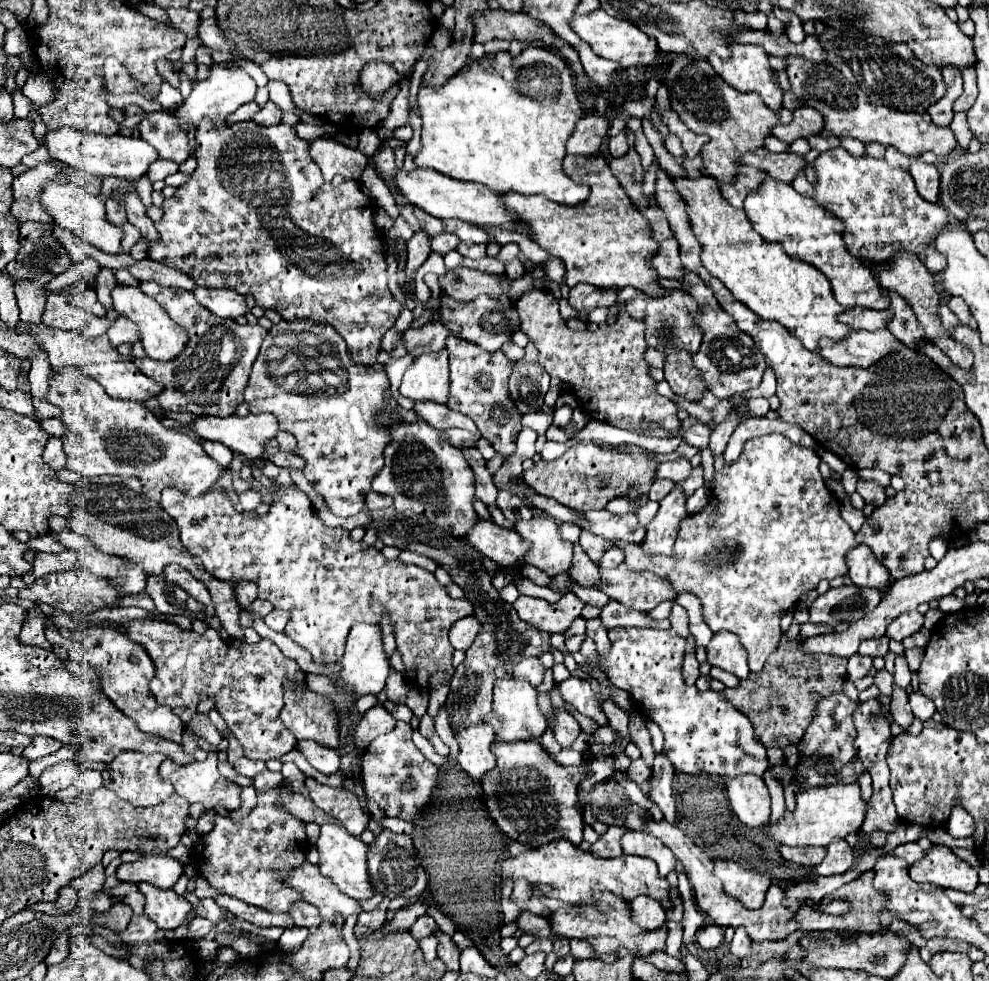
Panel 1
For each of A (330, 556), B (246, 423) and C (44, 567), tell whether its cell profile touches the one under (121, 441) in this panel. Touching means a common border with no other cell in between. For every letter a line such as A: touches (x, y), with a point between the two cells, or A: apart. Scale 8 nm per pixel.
A: touches (184, 492)
B: touches (194, 435)
C: apart

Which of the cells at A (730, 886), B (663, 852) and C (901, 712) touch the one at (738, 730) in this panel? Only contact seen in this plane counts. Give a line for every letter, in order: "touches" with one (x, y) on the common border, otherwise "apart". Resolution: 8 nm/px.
A: apart
B: apart
C: apart

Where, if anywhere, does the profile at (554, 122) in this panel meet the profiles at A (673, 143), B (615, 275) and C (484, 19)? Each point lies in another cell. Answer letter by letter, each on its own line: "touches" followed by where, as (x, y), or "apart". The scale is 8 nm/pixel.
A: apart
B: touches (553, 200)
C: touches (546, 48)

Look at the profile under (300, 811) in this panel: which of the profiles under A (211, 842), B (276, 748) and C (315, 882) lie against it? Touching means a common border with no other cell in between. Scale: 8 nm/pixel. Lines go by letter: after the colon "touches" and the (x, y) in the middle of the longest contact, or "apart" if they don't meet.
A: touches (289, 812)
B: apart
C: apart

